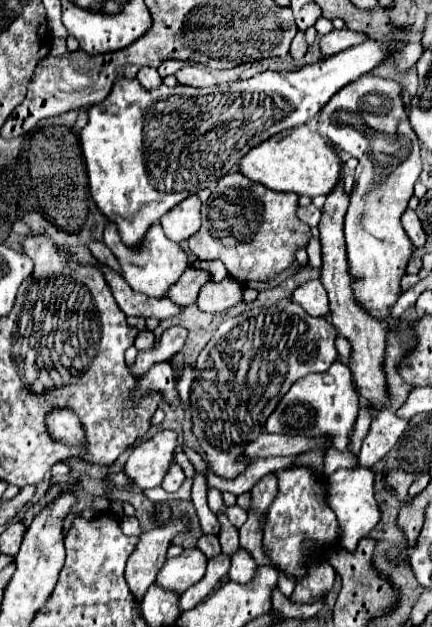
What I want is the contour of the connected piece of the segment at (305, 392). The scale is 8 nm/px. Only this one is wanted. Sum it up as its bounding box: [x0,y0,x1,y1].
[265,362,359,450]

